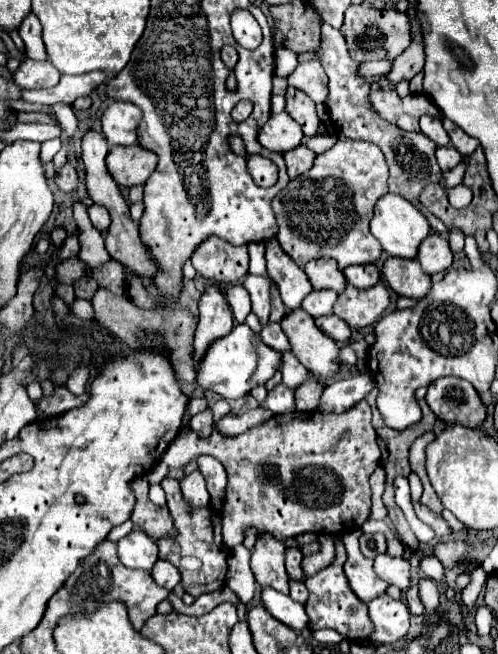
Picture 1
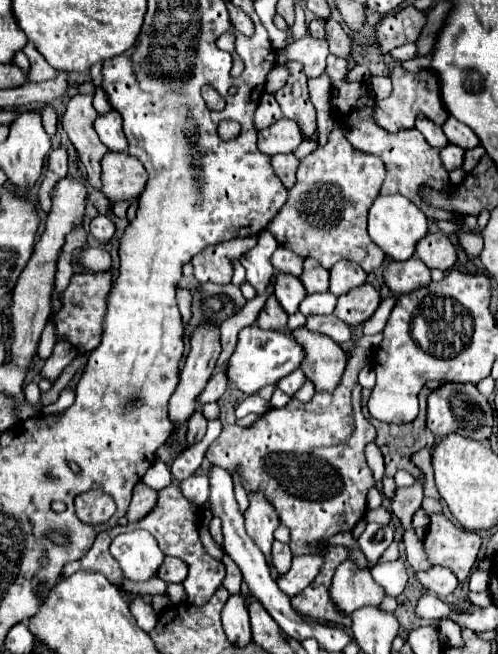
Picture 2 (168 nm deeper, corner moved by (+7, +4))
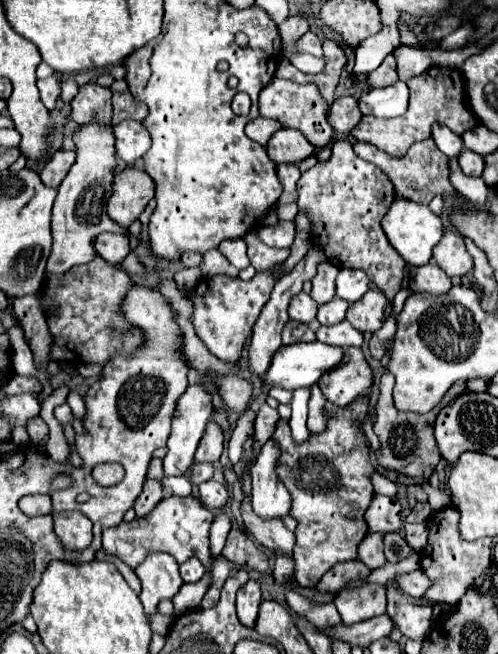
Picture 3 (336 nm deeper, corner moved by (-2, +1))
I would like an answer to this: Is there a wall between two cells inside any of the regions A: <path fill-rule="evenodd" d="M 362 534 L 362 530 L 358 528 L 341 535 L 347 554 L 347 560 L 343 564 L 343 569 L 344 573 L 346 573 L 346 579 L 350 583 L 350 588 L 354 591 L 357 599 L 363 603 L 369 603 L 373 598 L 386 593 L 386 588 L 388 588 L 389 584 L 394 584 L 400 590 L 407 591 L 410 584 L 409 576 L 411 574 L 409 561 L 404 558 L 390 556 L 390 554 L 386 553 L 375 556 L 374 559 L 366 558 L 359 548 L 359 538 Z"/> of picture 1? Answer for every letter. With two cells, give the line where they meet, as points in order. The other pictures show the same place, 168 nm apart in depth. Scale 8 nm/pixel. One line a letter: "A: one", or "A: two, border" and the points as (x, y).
A: two, border (373, 559), (373, 570), (388, 584)

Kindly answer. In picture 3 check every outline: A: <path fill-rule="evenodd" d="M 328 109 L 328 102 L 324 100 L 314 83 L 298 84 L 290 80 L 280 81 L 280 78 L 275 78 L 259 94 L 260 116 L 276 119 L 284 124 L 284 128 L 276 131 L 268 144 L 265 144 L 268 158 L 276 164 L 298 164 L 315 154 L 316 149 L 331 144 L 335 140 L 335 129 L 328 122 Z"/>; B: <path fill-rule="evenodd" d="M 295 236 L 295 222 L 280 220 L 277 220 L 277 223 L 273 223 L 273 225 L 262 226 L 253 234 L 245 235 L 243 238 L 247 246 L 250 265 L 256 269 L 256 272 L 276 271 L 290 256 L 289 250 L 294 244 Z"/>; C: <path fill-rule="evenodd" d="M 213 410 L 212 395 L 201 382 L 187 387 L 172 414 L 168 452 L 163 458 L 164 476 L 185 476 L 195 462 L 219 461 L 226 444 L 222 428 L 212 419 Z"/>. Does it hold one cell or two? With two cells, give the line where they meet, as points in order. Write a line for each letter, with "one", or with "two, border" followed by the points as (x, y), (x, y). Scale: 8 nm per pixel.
A: two, border (284, 128), (297, 128), (315, 149)
B: two, border (257, 232), (256, 234), (266, 244), (289, 249)
C: two, border (212, 419), (205, 425), (199, 438), (193, 454), (195, 461)

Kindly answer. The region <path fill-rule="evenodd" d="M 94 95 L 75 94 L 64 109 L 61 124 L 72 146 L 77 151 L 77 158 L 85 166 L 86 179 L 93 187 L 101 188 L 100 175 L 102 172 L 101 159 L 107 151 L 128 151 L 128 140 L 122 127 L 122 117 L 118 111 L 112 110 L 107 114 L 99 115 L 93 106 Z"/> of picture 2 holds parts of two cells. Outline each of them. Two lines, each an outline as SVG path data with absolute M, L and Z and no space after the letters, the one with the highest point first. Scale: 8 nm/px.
M75 94L64 109L61 124L72 146L77 151L77 158L85 166L86 179L93 187L101 188L101 159L108 151L95 130L95 119L99 113L93 106L94 95Z
M112 110L95 119L95 130L101 142L107 146L110 152L128 151L128 140L122 127L122 117L118 111Z

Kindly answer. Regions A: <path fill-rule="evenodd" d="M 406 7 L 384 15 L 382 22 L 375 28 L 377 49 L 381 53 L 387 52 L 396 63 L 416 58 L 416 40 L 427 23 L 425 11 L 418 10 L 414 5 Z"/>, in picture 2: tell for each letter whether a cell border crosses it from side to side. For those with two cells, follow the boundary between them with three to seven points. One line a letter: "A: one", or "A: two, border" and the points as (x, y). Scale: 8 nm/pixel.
A: two, border (415, 43), (403, 43), (394, 47), (388, 53)

